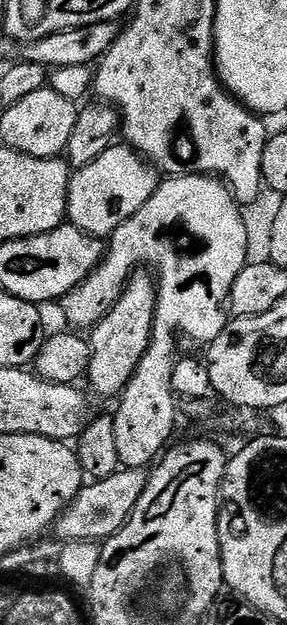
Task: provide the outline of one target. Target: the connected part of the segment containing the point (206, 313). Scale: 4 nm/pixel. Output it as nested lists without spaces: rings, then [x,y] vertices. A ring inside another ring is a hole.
[[[210,174],[168,176],[157,185],[154,196],[150,196],[150,200],[146,200],[146,204],[142,204],[142,208],[138,208],[138,212],[134,212],[134,216],[130,216],[130,220],[126,220],[126,224],[122,224],[107,239],[104,258],[98,268],[62,300],[64,318],[72,325],[69,327],[91,328],[108,315],[118,296],[122,296],[124,285],[133,274],[134,268],[160,266],[156,283],[156,319],[152,325],[152,339],[146,356],[142,356],[138,364],[136,375],[128,381],[127,388],[118,399],[120,407],[114,410],[114,437],[118,443],[121,467],[129,470],[151,467],[173,441],[171,438],[176,430],[176,410],[178,414],[178,399],[172,392],[172,373],[178,357],[176,337],[181,334],[184,338],[193,338],[196,342],[207,344],[224,331],[230,321],[226,307],[232,296],[234,280],[238,272],[242,272],[247,266],[246,248],[246,224],[241,207],[232,191],[220,179],[213,178]]]

